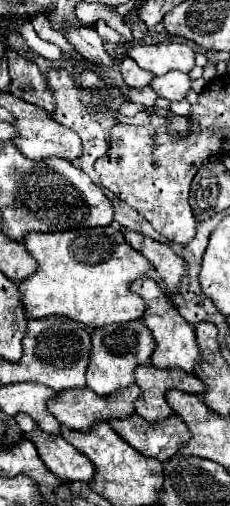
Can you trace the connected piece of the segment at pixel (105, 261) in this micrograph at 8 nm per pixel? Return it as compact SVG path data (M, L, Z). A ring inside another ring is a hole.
M94 227L64 233L30 233L24 239L26 249L38 261L38 269L28 281L18 285L26 311L36 317L64 315L90 329L138 321L144 313L144 301L130 293L130 283L152 275L154 265L124 241L120 227Z

